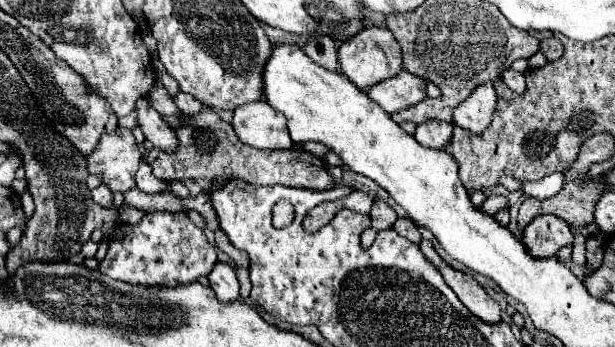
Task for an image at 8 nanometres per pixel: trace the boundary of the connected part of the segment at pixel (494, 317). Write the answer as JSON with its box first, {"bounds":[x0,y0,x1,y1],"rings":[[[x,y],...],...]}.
{"bounds":[420,240,500,324],"rings":[[[420,240],[420,250],[426,256],[428,262],[432,262],[438,272],[442,274],[442,278],[446,280],[446,284],[452,288],[452,292],[460,298],[460,302],[480,320],[486,320],[490,324],[500,322],[500,306],[496,300],[492,300],[486,290],[472,278],[466,276],[454,268],[450,268],[434,250],[430,240]]]}

